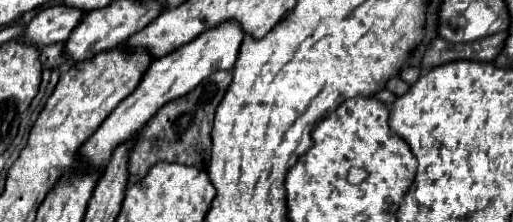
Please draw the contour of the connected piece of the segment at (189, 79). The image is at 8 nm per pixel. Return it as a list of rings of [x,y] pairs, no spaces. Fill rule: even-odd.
[[[226,20],[220,26],[214,26],[214,28],[206,30],[206,34],[194,38],[186,46],[180,46],[178,50],[174,50],[174,54],[166,54],[166,58],[158,58],[156,62],[152,62],[150,68],[148,68],[148,74],[140,80],[138,88],[110,112],[110,116],[100,124],[100,128],[82,146],[80,152],[82,152],[84,160],[90,166],[96,166],[96,168],[104,170],[104,166],[110,160],[110,154],[114,152],[114,148],[118,144],[122,144],[124,140],[128,140],[134,132],[142,130],[146,126],[146,122],[158,112],[158,108],[162,108],[172,98],[180,98],[186,92],[192,92],[212,72],[232,70],[232,66],[238,58],[242,38],[244,38],[242,26],[234,20],[232,22]]]

